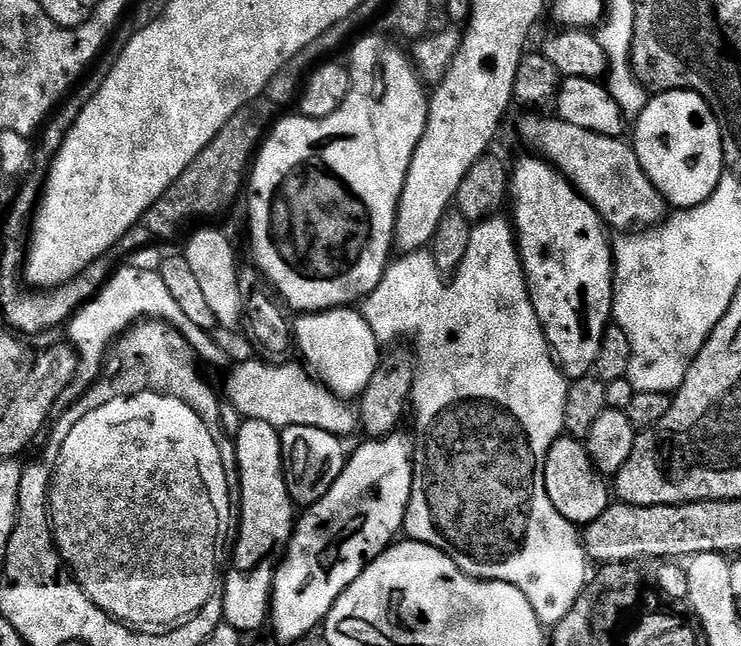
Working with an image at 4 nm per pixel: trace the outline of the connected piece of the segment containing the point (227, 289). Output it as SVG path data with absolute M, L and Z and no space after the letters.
M200 226L188 240L188 245L182 248L186 262L190 262L192 273L198 277L198 283L206 302L211 307L217 325L221 328L239 329L245 317L245 289L240 289L240 264L236 261L236 250L228 241L224 232L216 228Z

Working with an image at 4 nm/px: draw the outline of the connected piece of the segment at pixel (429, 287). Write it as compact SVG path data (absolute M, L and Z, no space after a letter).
M497 214L489 220L481 220L473 227L470 234L470 246L466 250L466 258L462 258L462 266L456 273L452 285L447 288L440 275L438 266L434 262L431 251L421 250L410 252L399 257L400 261L387 269L378 286L372 291L370 298L362 304L362 314L366 322L378 333L381 341L400 342L405 336L414 345L416 357L416 381L412 387L410 401L411 411L416 411L416 432L414 431L414 451L412 454L412 493L408 503L408 513L404 519L403 531L411 539L434 546L442 550L470 578L475 580L497 580L506 582L522 594L526 594L526 602L534 606L534 614L545 626L554 626L572 608L577 607L580 591L584 588L584 579L588 576L590 561L584 553L582 536L577 525L571 524L554 508L546 492L546 474L544 463L550 448L564 432L564 415L566 414L566 394L569 381L556 363L548 340L540 325L532 297L528 290L528 283L524 277L524 262L520 258L520 250L516 246L516 233L511 219L503 220L503 215Z

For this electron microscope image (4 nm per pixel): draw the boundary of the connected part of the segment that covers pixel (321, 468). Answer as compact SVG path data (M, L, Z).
M290 426L280 432L280 445L284 459L284 481L293 505L311 506L326 495L330 486L342 474L346 463L345 441L339 436L306 426Z

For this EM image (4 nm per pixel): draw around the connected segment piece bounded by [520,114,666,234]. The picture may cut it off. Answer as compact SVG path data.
M552 114L524 115L528 116L520 120L520 136L533 148L529 149L543 157L563 179L570 181L573 189L594 206L597 217L609 229L617 228L615 231L620 234L635 234L651 230L665 219L665 198L654 182L646 178L646 170L642 170L642 162L638 162L638 154L631 143L592 133Z

